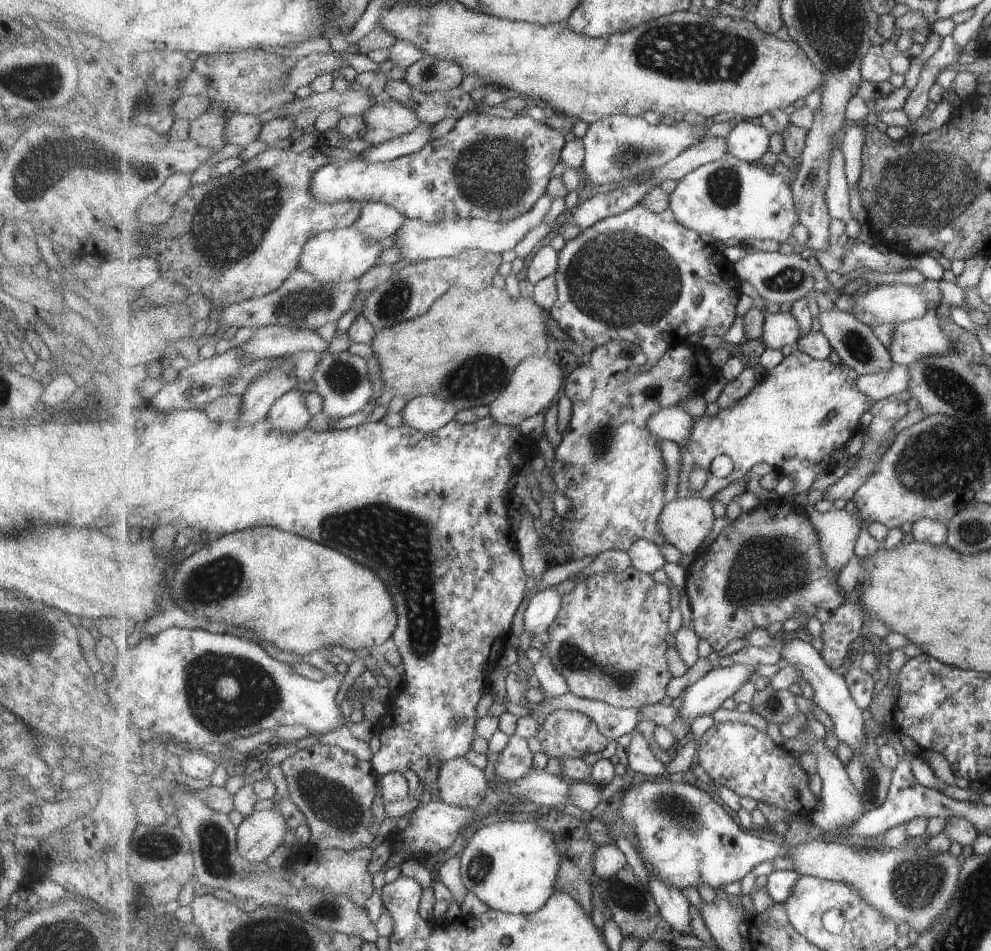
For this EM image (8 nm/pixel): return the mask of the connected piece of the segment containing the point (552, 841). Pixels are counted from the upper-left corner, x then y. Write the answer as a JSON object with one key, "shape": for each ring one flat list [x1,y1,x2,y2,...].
{"shape":[[509,820,482,826,465,846,461,859,466,886,491,909,530,914,545,907,557,892,561,850,553,832,536,821]]}

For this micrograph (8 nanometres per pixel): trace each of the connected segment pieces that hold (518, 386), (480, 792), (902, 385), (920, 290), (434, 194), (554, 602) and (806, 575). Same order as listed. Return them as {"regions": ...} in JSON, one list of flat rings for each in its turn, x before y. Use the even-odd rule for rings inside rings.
{"regions":[[[530,357,522,361,513,374,513,381,506,387,497,401,491,405,490,415,504,426,519,427,524,420,545,413,558,398,560,390,564,388,564,372,551,358]],[[458,757,452,761,448,761,442,767,440,784,441,793,437,800,467,809,477,809,478,806,486,800,488,790,490,790,490,782,488,782,488,778,486,778,486,772,480,770,478,766,474,766,474,764,465,757]],[[895,364,888,373,880,375,861,376,858,381,860,390,867,397,875,401,902,394,904,390,909,390,911,381,911,366]],[[928,280,919,285,873,285,866,292,860,291,853,295,855,311,858,320,867,325,874,325,877,321,880,323,894,323,895,325,913,321,922,318,930,312,930,304,935,302,942,306,944,296,942,290,938,288,938,281]],[[476,112,458,121,448,134,430,141,414,154,385,163,369,163,360,159,328,162,314,174,313,191,321,203,384,203,411,219,427,223,441,223,447,219,504,222,530,213,547,194,554,178,554,168,562,162,561,156,568,143,562,130,530,116,516,114,513,118,503,118]],[[555,588,534,594,524,614,525,631,545,637,563,607,564,595]],[[783,498,742,513,728,524,717,539,705,550,704,556,692,562,686,572,686,587,692,608,693,626,701,638,712,644,714,651,726,648,730,641,742,640,753,630,771,628,774,623,790,620,798,610,804,610,809,618,824,608,836,612,848,600,838,586,838,573,826,566,820,537,805,508]]]}

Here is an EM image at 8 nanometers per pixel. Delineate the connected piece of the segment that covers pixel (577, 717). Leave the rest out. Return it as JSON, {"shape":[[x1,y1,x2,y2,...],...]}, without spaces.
{"shape":[[558,709,543,718,543,725,537,737,542,741,543,752,548,758,582,758,586,754,596,754,608,748,610,739,600,730,598,723,587,714,570,709]]}

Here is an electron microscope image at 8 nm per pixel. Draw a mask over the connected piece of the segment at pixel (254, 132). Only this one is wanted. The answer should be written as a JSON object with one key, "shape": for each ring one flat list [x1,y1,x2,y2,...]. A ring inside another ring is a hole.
{"shape":[[230,114,226,129,226,140,245,148,256,142,264,130,264,122,255,114]]}

